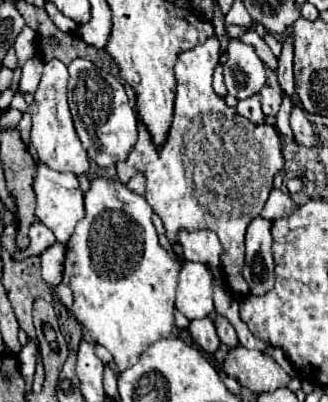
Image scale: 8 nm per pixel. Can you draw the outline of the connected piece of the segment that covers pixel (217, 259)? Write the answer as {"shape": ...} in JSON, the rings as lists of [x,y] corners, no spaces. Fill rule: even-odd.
{"shape":[[[197,230],[197,232],[181,232],[179,244],[183,254],[191,262],[207,264],[215,280],[223,280],[223,248],[213,230]]]}

